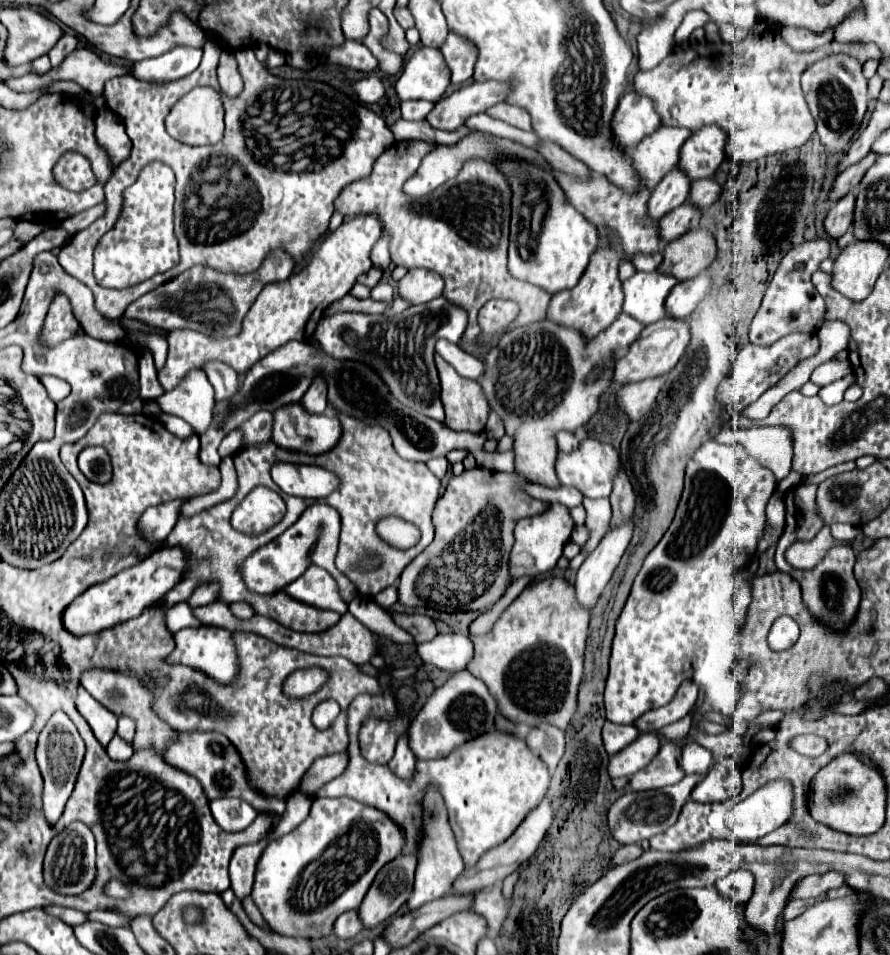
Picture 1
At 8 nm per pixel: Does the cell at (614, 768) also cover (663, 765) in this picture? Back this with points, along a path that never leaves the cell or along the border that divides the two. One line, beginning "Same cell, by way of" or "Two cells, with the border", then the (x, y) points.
Two cells, with the border (630, 779), (636, 775), (636, 772), (643, 771), (644, 768), (648, 767), (648, 764), (652, 763), (656, 754), (660, 751), (663, 742)

